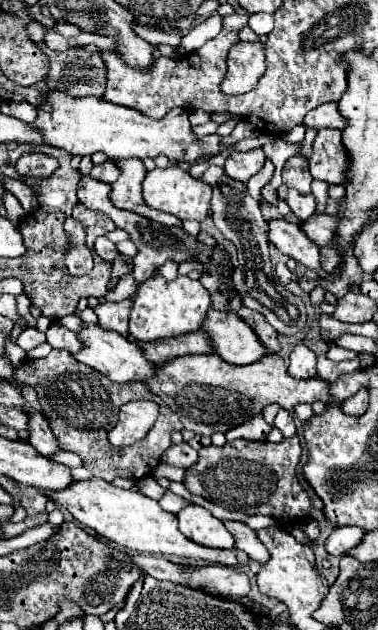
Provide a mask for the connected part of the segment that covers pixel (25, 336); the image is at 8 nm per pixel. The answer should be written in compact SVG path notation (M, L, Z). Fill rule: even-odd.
M27 327L19 337L17 337L17 345L23 349L23 351L29 351L29 349L33 349L33 347L37 347L39 343L43 343L45 341L45 333L41 333L41 331L37 331L37 329L31 329L31 327Z

